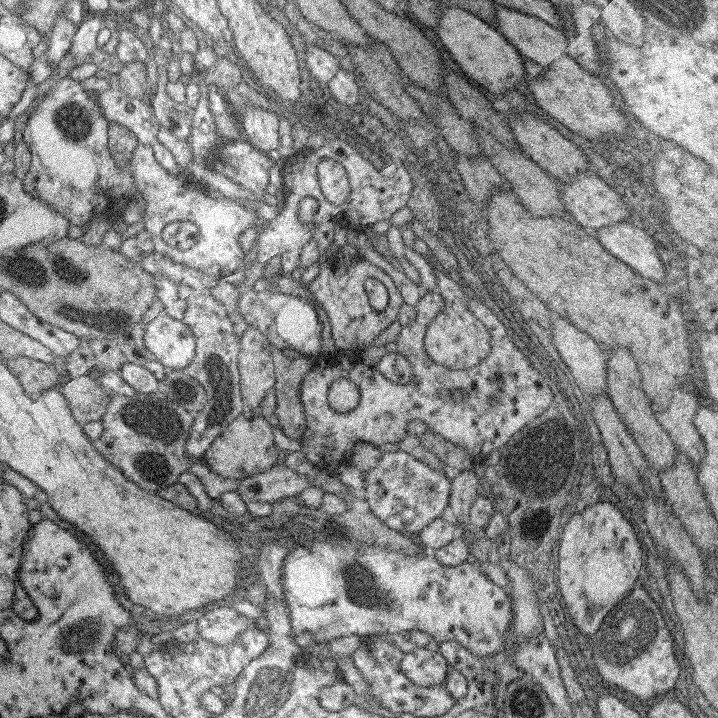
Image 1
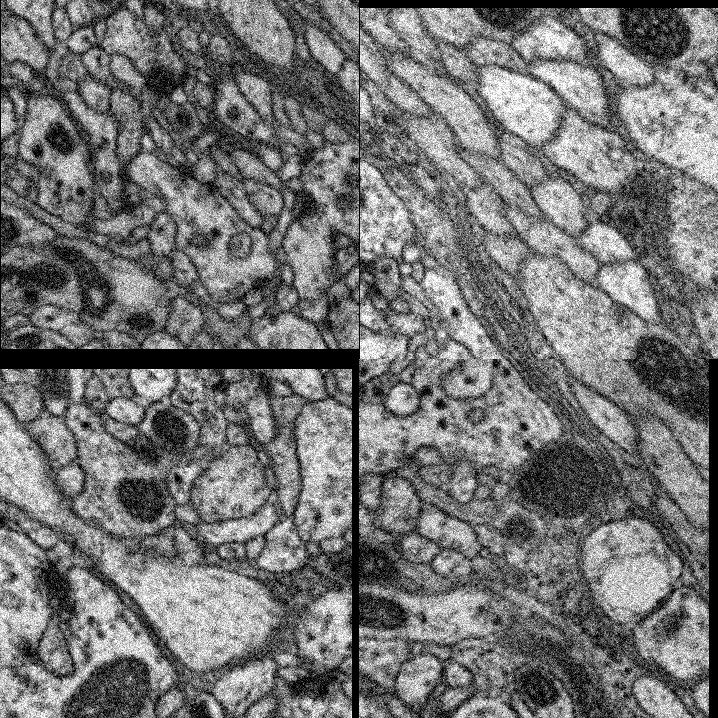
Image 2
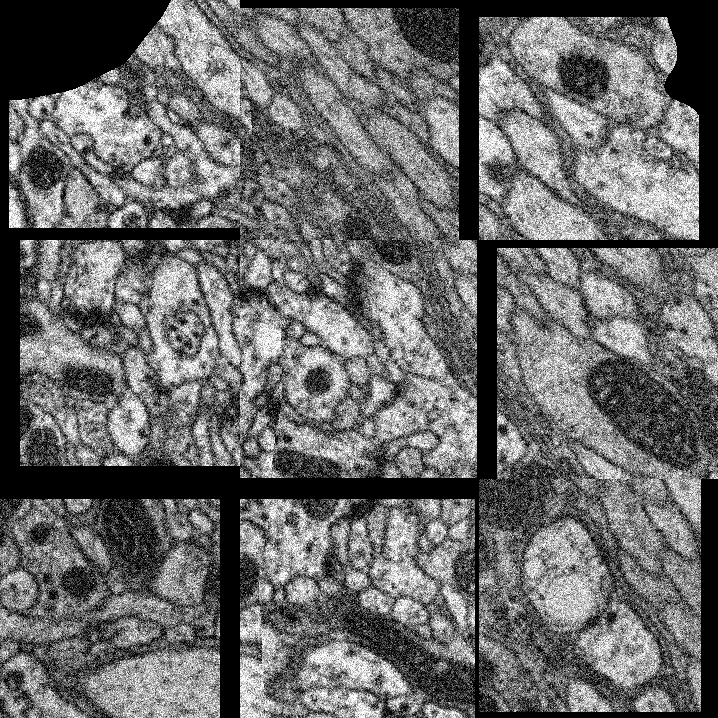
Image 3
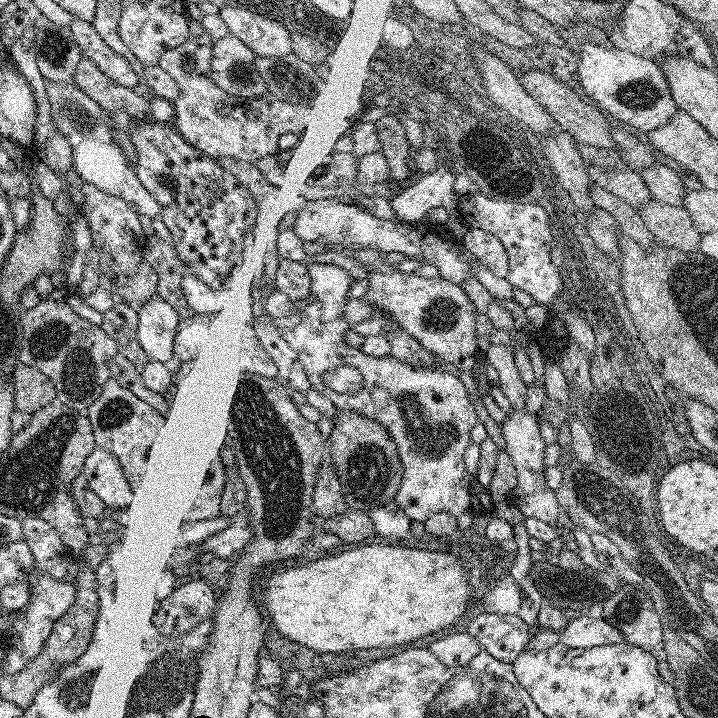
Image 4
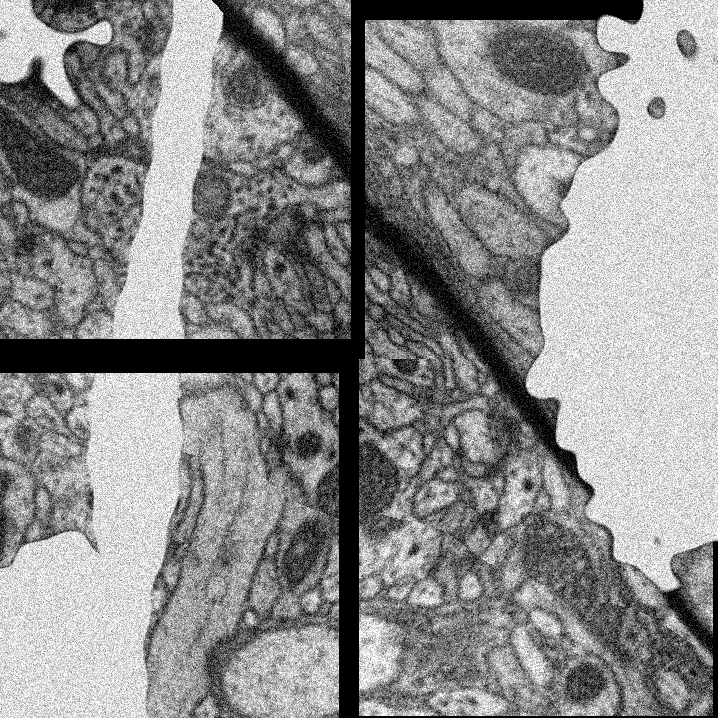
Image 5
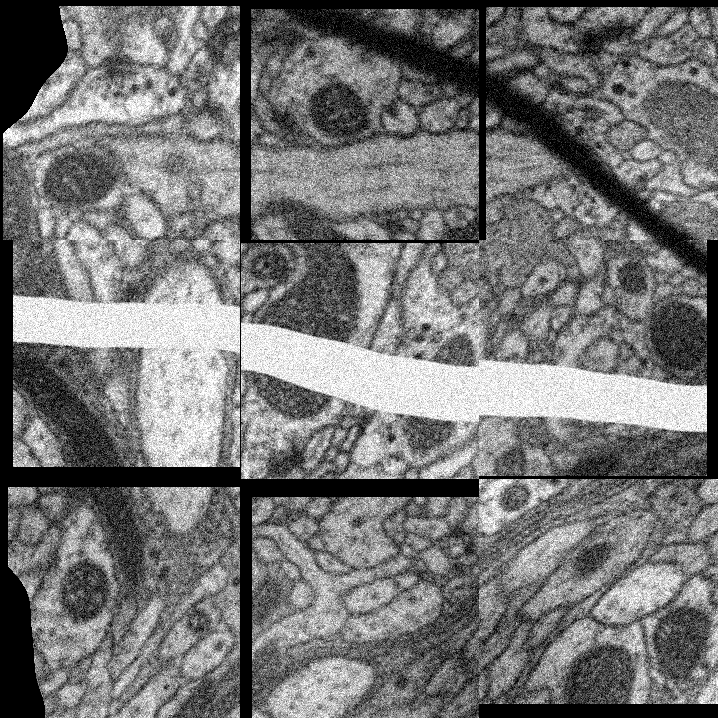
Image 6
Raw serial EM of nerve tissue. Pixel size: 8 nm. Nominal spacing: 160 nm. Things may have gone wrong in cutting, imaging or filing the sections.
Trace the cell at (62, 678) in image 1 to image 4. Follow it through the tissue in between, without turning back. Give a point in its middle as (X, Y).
(157, 680)

